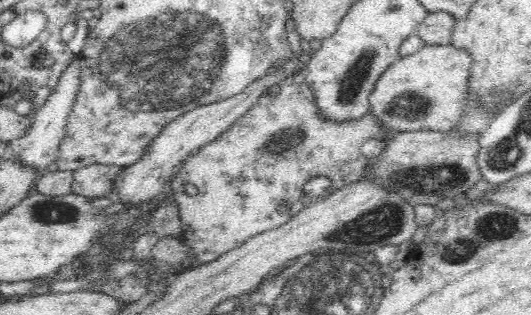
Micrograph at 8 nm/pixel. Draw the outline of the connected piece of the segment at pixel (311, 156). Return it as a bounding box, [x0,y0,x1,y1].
[168,80,392,263]

